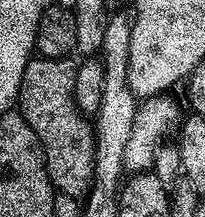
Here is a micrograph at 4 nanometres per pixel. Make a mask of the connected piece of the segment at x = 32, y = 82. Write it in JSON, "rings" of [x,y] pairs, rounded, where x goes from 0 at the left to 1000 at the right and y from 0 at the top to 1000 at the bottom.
{"rings":[[[180,253],[137,281],[107,341],[107,396],[88,447],[88,507],[127,562],[146,562],[146,599],[185,618],[185,654],[215,696],[215,760],[259,871],[298,903],[405,908],[449,857],[449,783],[459,774],[459,590],[366,479],[361,387],[376,300],[307,258]]]}

